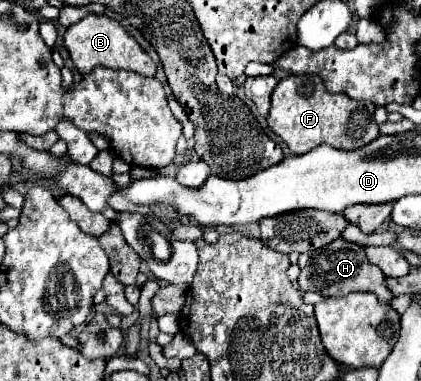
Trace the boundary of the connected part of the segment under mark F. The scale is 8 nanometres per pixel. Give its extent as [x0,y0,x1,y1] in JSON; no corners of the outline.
[267,75,379,155]

